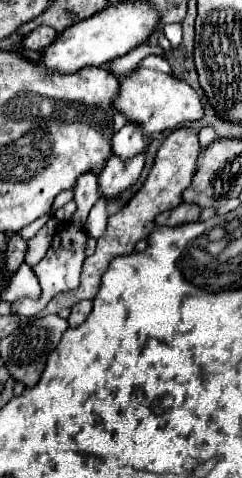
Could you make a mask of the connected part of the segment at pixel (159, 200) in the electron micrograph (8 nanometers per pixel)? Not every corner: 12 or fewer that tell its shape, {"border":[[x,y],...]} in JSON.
{"border":[[175,129],[141,189],[109,217],[59,313],[97,295],[101,275],[181,205],[199,151],[197,129]]}

